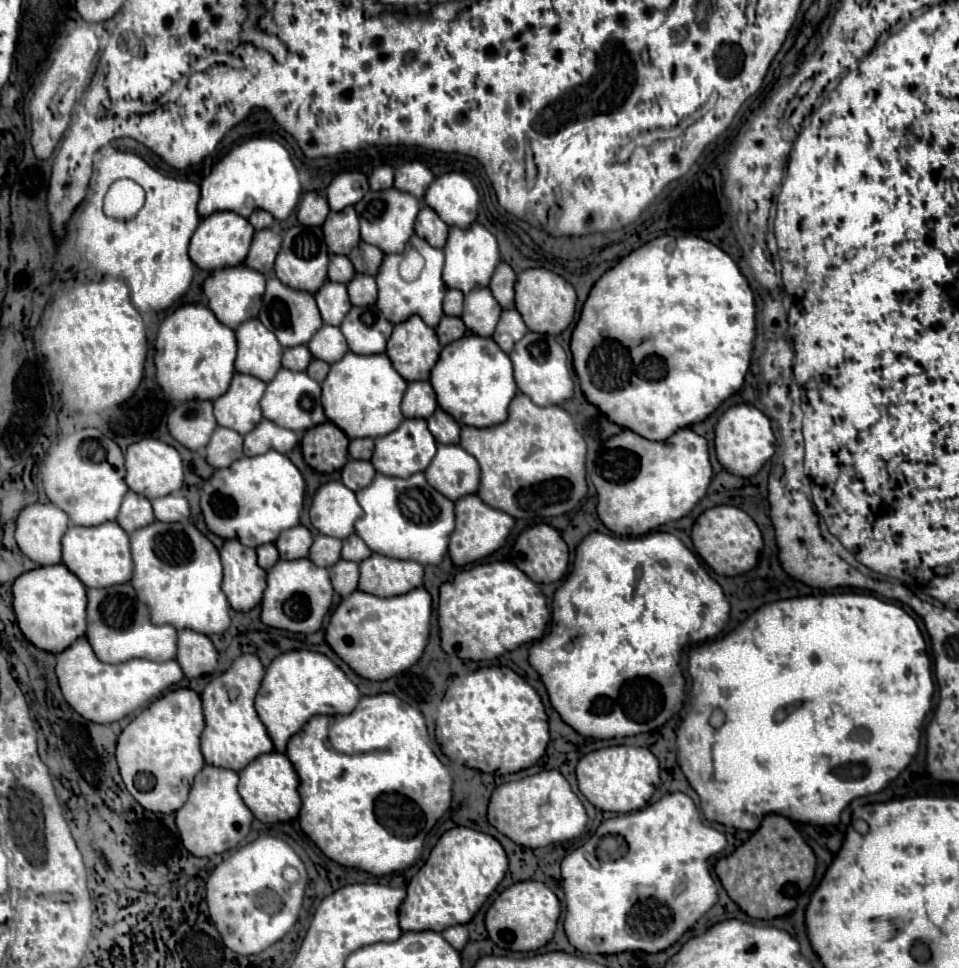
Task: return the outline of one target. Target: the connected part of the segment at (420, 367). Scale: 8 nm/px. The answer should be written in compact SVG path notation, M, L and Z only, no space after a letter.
M410 317L394 325L386 355L406 381L428 381L440 351L436 331L420 317Z

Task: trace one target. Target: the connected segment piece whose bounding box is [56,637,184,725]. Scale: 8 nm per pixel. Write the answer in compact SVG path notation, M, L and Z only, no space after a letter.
M80 637L66 651L58 653L56 659L58 659L56 675L60 681L60 689L64 693L64 699L86 721L100 723L100 725L110 725L114 721L124 719L138 707L160 697L170 685L180 683L184 677L184 673L176 661L154 663L148 659L130 659L130 661L118 663L118 665L102 663L94 655L86 637Z

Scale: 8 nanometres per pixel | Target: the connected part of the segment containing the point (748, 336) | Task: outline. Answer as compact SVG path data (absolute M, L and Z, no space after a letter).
M663 235L658 237L658 239L642 245L640 249L632 251L622 261L618 261L612 269L608 269L594 283L594 287L592 287L592 291L590 291L584 307L582 307L580 319L572 331L572 341L570 341L572 365L574 365L574 371L580 379L582 393L586 395L588 403L596 405L612 423L626 427L626 429L630 429L630 431L634 431L640 437L646 437L650 441L664 441L674 431L708 419L728 397L736 395L742 389L744 375L746 375L746 371L750 367L750 359L752 359L754 339L756 339L754 315L756 315L756 305L754 305L754 295L748 287L748 281L740 273L738 265L722 249L718 249L710 241L704 241L704 239L692 237L692 235L681 237Z

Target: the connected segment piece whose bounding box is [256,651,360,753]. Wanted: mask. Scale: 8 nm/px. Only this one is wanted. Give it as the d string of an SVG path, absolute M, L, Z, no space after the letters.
M288 651L270 663L256 695L256 713L274 741L274 751L284 753L288 739L298 733L310 717L336 713L344 715L350 713L358 701L358 687L348 681L340 667L336 667L328 657L312 651Z

